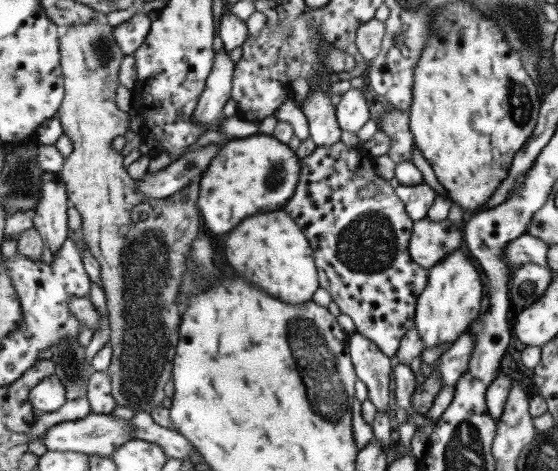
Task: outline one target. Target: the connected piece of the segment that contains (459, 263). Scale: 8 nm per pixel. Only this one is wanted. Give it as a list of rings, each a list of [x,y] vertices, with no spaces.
[[[456,249],[427,271],[427,286],[418,297],[415,307],[414,330],[422,339],[424,348],[438,347],[456,342],[467,327],[478,320],[481,298],[484,296],[484,281],[470,264],[468,256]]]

